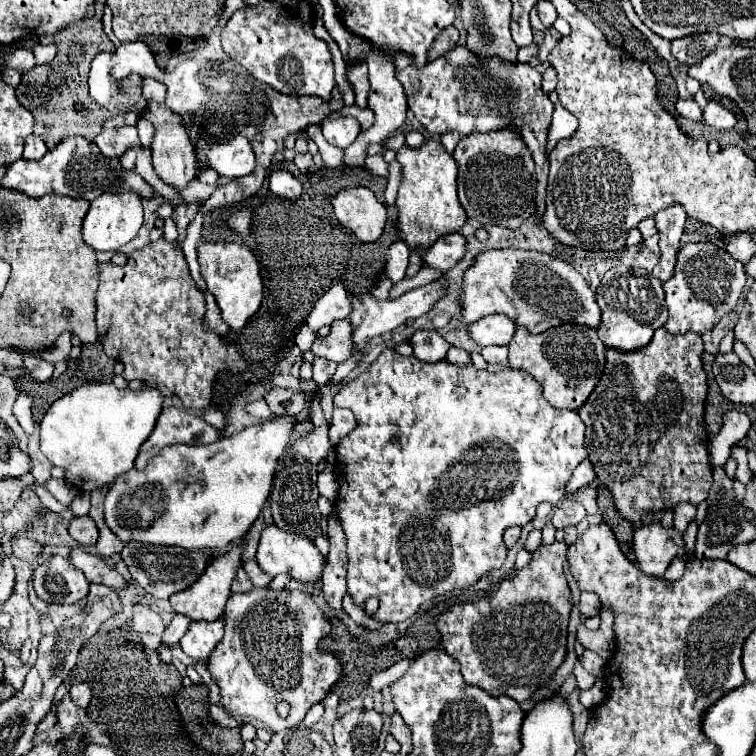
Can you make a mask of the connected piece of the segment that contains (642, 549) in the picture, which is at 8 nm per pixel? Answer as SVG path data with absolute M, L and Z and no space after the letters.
M660 522L642 524L634 532L634 552L638 568L650 576L662 576L674 558L692 560L686 554L682 532L674 526L664 528Z

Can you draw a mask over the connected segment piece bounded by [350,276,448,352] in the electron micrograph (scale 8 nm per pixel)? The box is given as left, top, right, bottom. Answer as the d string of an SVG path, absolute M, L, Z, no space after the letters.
M442 276L442 278L438 278L438 280L434 280L434 282L426 284L426 286L408 290L406 294L402 294L396 300L376 300L370 294L354 296L352 314L350 314L350 322L352 322L352 330L354 330L354 344L356 344L354 352L360 352L364 348L364 344L372 336L378 336L378 334L384 334L384 332L392 332L396 326L406 324L410 318L418 318L418 316L424 316L426 312L430 312L434 308L434 304L444 296L442 292L446 292L446 286L448 286L448 278Z

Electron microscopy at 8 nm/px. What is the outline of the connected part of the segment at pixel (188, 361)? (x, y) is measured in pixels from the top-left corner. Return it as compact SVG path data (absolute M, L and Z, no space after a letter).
M164 236L148 244L144 248L134 250L128 256L126 266L114 266L110 262L100 264L100 286L96 292L96 322L98 322L98 334L100 342L104 346L104 352L124 364L124 378L126 380L144 380L150 386L168 388L172 394L176 394L182 404L190 410L198 410L210 404L212 398L212 384L218 374L230 372L238 374L246 368L244 358L238 354L236 346L232 342L226 342L222 336L216 336L216 332L210 332L204 326L204 314L206 314L206 302L202 292L198 292L190 272L188 262L178 248L178 242L168 242Z

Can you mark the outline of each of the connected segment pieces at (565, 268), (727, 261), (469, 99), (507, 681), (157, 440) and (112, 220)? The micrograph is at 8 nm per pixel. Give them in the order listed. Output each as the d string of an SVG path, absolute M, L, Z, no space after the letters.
M488 250L464 274L462 320L472 324L490 314L506 314L532 334L540 334L560 324L600 326L600 308L588 282L564 260L530 250Z
M710 242L684 246L678 252L676 272L672 280L664 284L666 304L670 312L664 328L670 334L686 334L686 332L704 334L712 330L720 322L720 318L736 306L744 284L746 274L742 262L730 258L730 254L726 254L720 246Z
M456 46L446 56L428 62L424 68L408 66L396 72L396 78L402 82L408 106L416 120L430 132L430 134L444 134L454 130L462 136L472 132L486 132L486 130L506 130L514 124L520 138L532 150L538 174L538 196L546 196L546 176L548 176L548 158L546 158L546 140L552 116L552 102L546 94L550 94L556 84L558 76L552 68L540 74L530 64L500 64L500 60L480 60L474 52L466 46Z
M552 542L548 546L542 544L532 554L532 562L520 568L516 574L502 580L494 592L474 602L454 604L452 608L440 614L436 622L438 632L440 632L440 642L444 650L460 662L466 684L474 684L482 688L484 692L488 692L490 696L506 694L514 698L516 702L524 702L564 662L566 626L568 626L568 614L572 610L570 588L562 570L566 562L566 548L568 546L564 542Z
M176 406L164 408L154 432L142 444L140 454L136 456L134 468L144 470L146 462L154 458L164 446L172 444L210 444L218 440L220 434L214 426L204 422L202 416L186 410L178 410Z
M136 192L124 194L102 194L92 200L90 210L82 222L82 238L92 250L118 250L120 246L128 244L142 226L142 202Z

